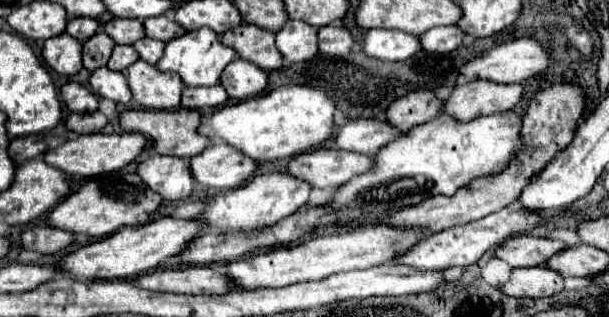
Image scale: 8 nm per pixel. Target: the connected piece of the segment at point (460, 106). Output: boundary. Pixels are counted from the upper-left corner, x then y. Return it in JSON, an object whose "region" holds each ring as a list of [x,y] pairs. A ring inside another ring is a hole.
{"region":[[[468,81],[456,85],[444,101],[442,113],[456,121],[472,121],[482,115],[510,111],[522,95],[522,85],[496,85],[490,81]]]}

